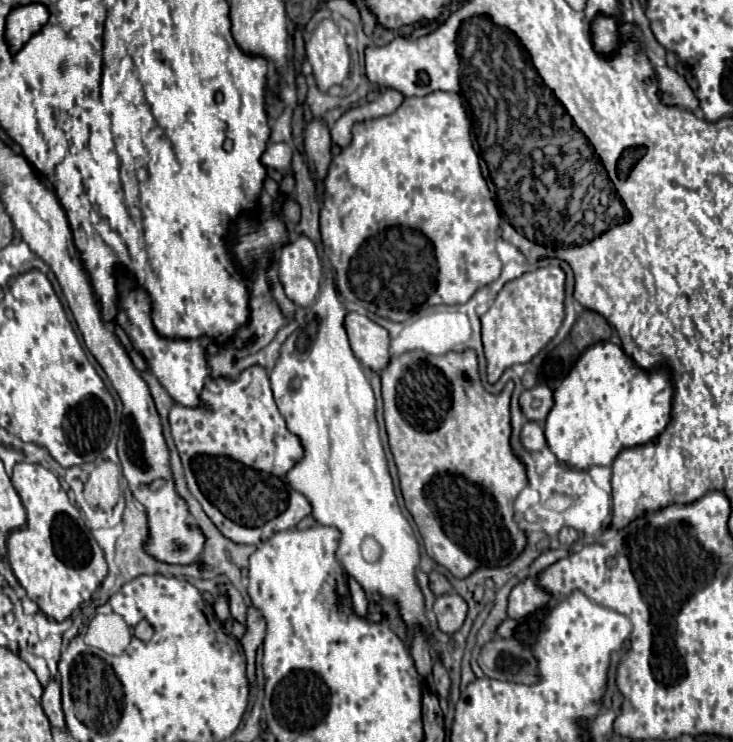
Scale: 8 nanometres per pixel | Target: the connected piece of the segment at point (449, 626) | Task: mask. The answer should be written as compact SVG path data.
M458 594L438 596L436 604L434 604L434 614L436 614L438 628L446 634L454 634L464 624L466 610L468 610L468 606Z

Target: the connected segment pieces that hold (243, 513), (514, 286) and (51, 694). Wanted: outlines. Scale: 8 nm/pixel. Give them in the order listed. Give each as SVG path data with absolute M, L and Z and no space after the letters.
M252 366L244 370L236 380L208 380L200 392L200 406L172 406L170 428L184 464L188 490L196 496L208 518L226 538L238 544L258 546L272 534L294 528L304 516L312 512L310 502L302 494L292 492L286 480L286 472L302 458L302 446L300 440L288 432L284 418L274 404L268 374L264 372L264 368Z
M546 266L526 272L520 278L506 282L490 310L480 316L486 372L490 384L494 384L500 374L512 364L530 362L556 336L564 320L564 280L566 274L558 266Z
M50 678L48 684L44 686L44 694L42 694L42 708L44 714L48 716L52 726L66 726L64 724L64 712L62 712L62 700L60 700L60 682Z

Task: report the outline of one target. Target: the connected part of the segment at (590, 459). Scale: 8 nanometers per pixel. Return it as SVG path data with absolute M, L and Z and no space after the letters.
M598 342L584 350L578 362L572 366L570 374L554 390L554 406L546 418L544 434L550 450L572 468L590 468L590 466L610 466L616 454L622 448L640 446L654 440L670 422L674 384L668 368L644 370L624 354L624 350L614 342Z

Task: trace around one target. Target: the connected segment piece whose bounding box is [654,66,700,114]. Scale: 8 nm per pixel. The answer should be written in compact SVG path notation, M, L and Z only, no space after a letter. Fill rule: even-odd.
M654 66L654 68L656 68L658 84L660 84L660 100L664 100L664 104L668 104L668 106L678 106L678 108L698 114L700 112L698 98L694 96L694 92L686 84L686 80L668 66L664 66L664 68Z

